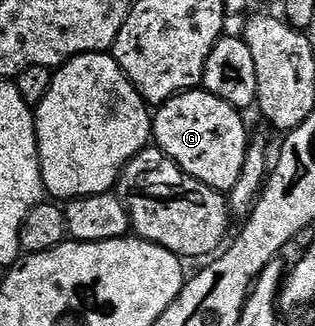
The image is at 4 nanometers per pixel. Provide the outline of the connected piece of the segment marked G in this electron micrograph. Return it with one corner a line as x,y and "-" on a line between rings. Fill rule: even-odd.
204,89
186,91
160,104
153,115
153,139
169,158
191,177
203,181
222,193
233,190
239,173
243,173
245,155
249,152
251,136
245,132
242,112
227,105

